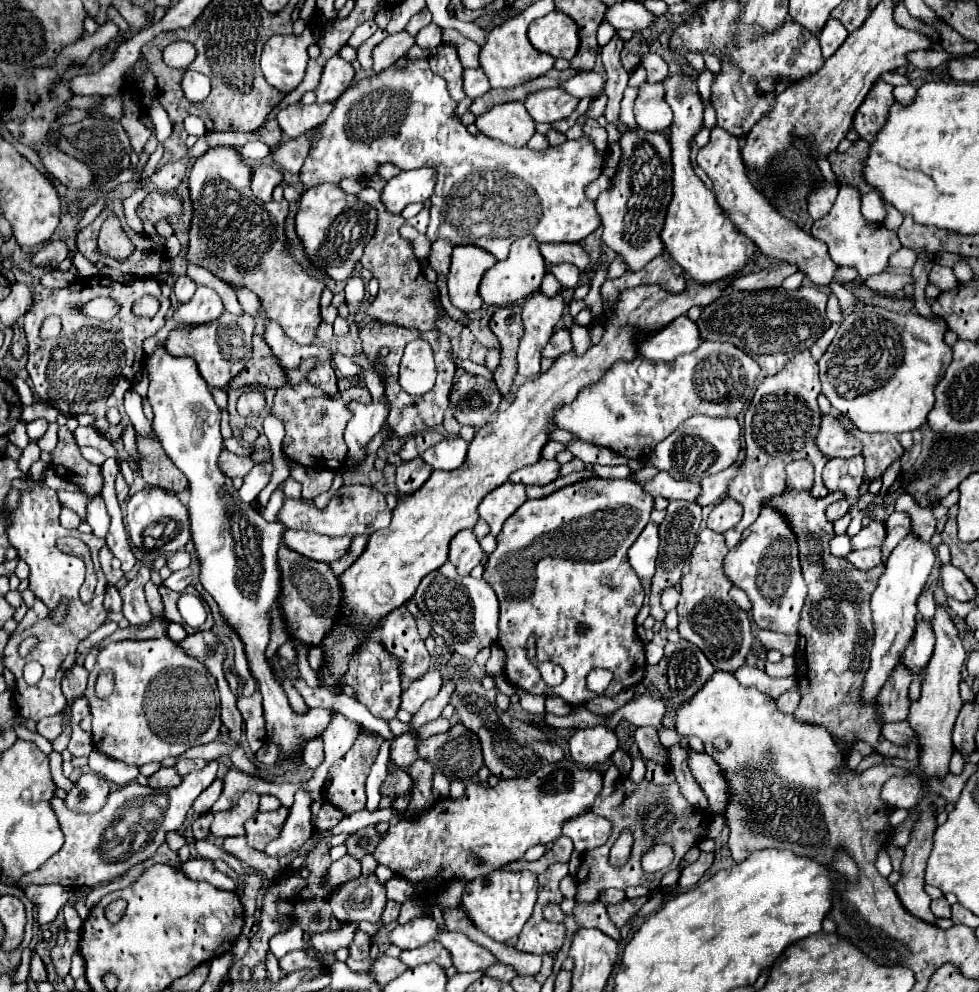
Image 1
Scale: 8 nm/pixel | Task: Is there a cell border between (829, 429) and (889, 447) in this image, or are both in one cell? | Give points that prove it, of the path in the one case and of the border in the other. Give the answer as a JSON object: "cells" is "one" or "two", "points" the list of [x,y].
{"cells":"two","points":[[836,415],[837,422],[840,423],[840,425],[846,431],[848,431],[849,434],[852,434],[861,443],[861,454]]}

